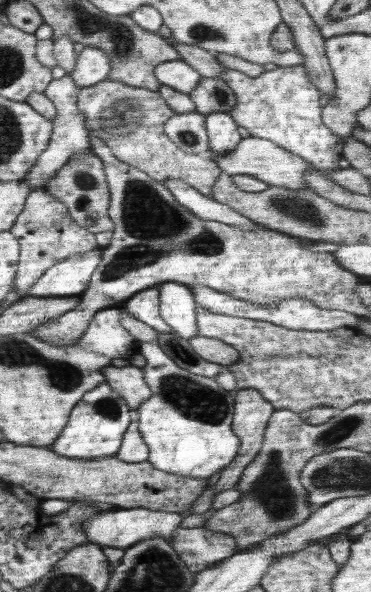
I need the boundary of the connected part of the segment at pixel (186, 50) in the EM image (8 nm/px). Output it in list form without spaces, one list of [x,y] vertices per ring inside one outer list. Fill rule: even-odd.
[[[172,40],[171,44],[179,53],[179,59],[193,67],[202,78],[221,78],[223,66],[218,62],[215,53],[209,52],[207,49],[188,45],[178,40]]]

